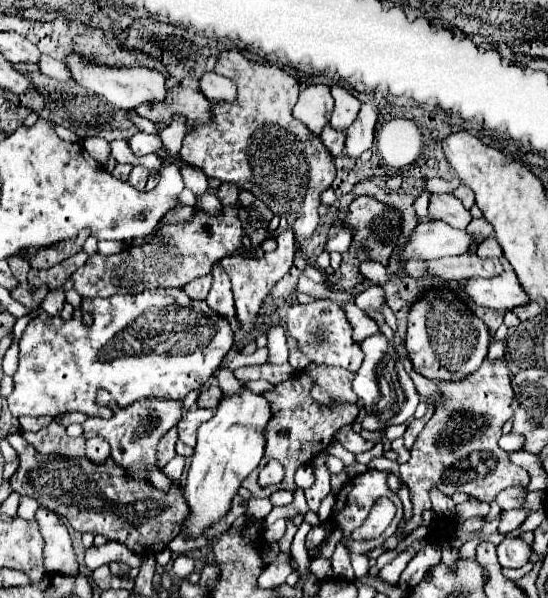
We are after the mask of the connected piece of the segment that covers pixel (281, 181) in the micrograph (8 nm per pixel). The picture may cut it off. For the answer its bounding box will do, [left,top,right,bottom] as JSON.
[181,51,335,251]

